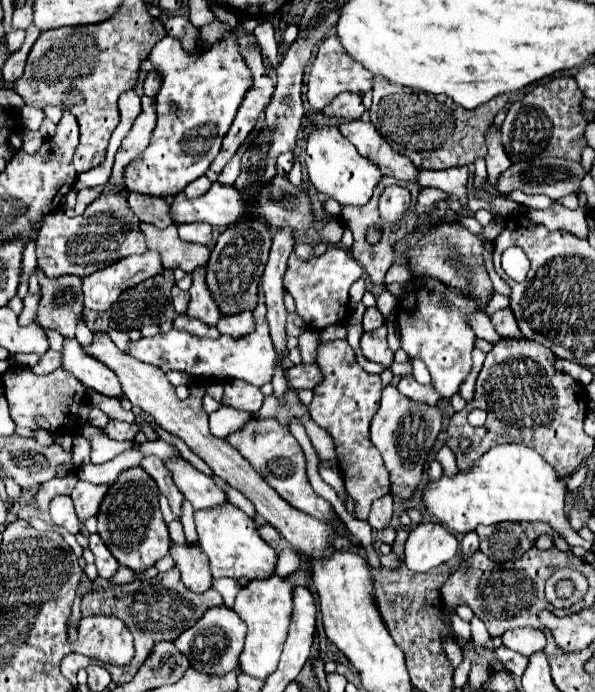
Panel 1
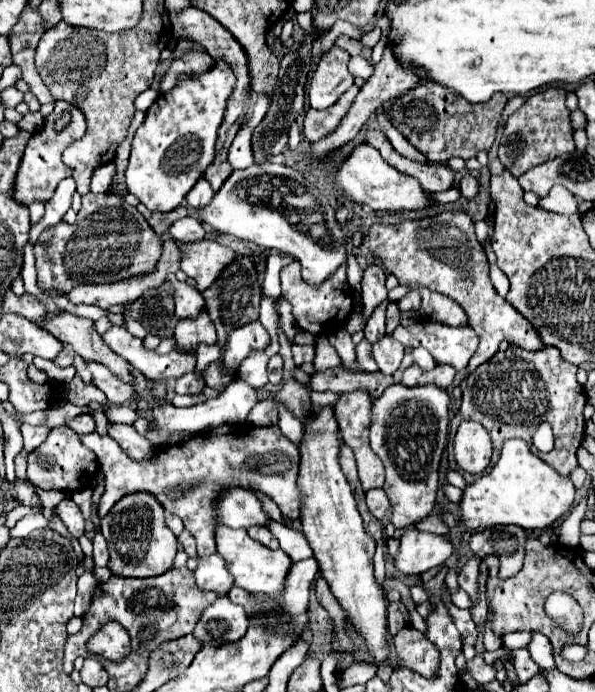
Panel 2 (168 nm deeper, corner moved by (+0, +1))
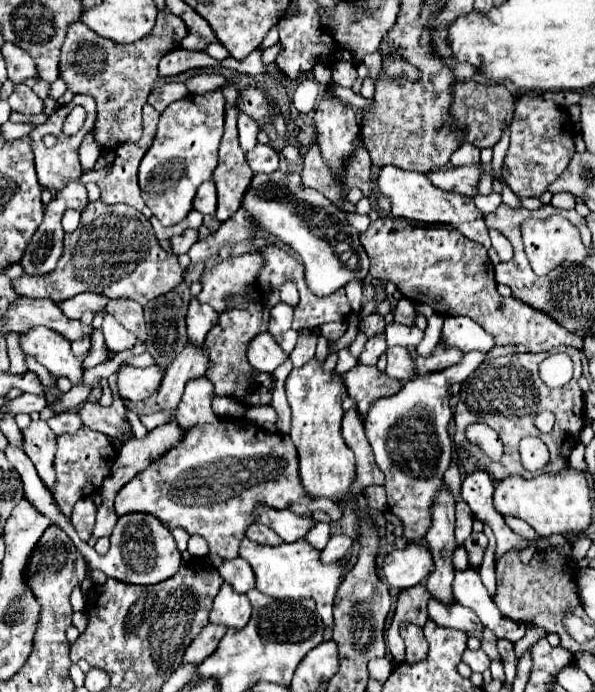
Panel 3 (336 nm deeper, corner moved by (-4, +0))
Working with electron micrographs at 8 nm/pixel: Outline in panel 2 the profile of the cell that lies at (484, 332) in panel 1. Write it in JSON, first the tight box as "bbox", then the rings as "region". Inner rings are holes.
{"bbox":[417,287,469,325],"region":[[[417,287],[421,293],[421,315],[429,321],[439,321],[445,325],[469,325],[467,313],[459,303],[449,299],[447,295],[429,291],[427,287]]]}

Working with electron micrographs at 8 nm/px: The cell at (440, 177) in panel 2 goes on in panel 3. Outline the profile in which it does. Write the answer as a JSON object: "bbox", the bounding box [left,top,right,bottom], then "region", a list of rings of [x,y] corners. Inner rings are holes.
{"bbox":[427,164,483,198],"region":[[[467,164],[467,166],[459,166],[459,168],[433,170],[427,176],[441,190],[459,192],[459,194],[473,198],[473,196],[477,196],[477,184],[483,176],[483,164]]]}

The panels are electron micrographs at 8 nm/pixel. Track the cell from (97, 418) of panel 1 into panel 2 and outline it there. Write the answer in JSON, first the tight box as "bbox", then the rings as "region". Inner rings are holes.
{"bbox":[69,413,95,433],"region":[[[81,413],[69,423],[69,427],[75,433],[91,433],[91,431],[95,431],[95,419],[91,413]]]}

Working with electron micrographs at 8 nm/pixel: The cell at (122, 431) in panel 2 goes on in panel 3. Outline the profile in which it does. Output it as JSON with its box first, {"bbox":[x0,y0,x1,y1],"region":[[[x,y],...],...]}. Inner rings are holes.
{"bbox":[77,396,129,438],"region":[[[121,396],[117,400],[113,398],[113,404],[109,408],[103,408],[97,402],[89,402],[89,400],[81,408],[77,408],[77,414],[79,414],[83,426],[103,432],[109,438],[117,438],[125,430],[129,430],[129,422],[125,420],[125,412],[127,410],[125,410]]]}

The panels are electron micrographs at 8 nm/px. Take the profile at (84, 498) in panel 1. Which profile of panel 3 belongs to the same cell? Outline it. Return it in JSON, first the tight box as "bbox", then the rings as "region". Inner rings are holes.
{"bbox":[115,378,342,560],"region":[[[197,378],[187,384],[177,410],[177,422],[183,430],[179,446],[171,448],[165,456],[161,456],[161,460],[149,464],[145,472],[139,472],[129,484],[125,484],[125,488],[121,488],[115,498],[115,512],[119,516],[133,512],[151,514],[161,520],[169,530],[183,528],[191,536],[203,536],[209,542],[211,554],[217,554],[225,560],[239,556],[241,540],[247,526],[255,520],[255,508],[259,504],[275,510],[291,510],[303,516],[311,516],[315,510],[323,510],[332,521],[341,519],[342,512],[336,503],[327,498],[311,498],[309,494],[305,494],[299,478],[297,450],[287,434],[267,434],[263,428],[249,422],[247,418],[219,418],[211,408],[213,396],[214,386],[209,384],[207,378]]]}

